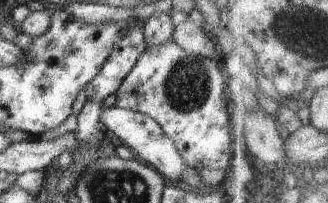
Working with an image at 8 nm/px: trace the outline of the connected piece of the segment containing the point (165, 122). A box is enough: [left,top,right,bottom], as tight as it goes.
[115,40,256,182]

